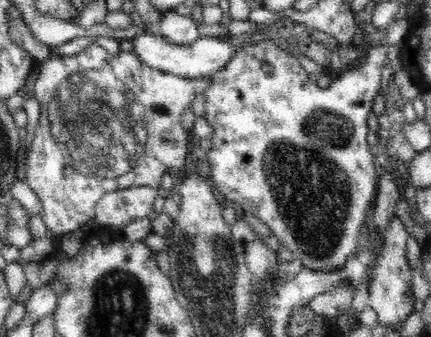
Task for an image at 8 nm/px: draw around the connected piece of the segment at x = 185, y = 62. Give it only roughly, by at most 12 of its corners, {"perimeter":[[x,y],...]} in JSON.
{"perimeter":[[144,30],[130,41],[141,63],[186,80],[208,80],[239,46],[202,36],[175,45]]}

